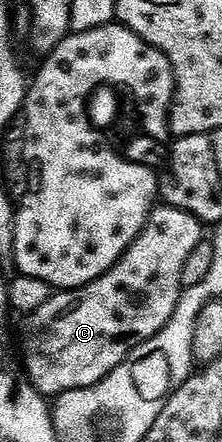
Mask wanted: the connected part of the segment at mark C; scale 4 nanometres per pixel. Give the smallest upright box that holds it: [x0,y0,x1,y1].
[22,204,204,399]

